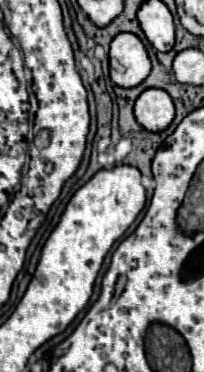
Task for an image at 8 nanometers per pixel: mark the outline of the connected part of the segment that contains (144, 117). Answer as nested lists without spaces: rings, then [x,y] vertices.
[[[149,88],[135,102],[135,118],[149,132],[163,132],[175,118],[175,106],[167,92]]]

